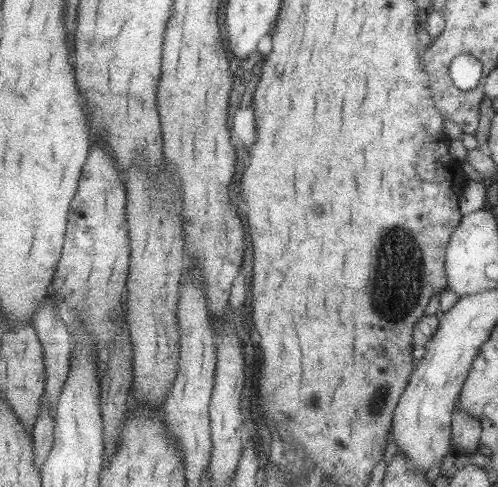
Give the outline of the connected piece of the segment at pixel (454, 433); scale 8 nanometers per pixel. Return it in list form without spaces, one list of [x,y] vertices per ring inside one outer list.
[[[456,406],[450,424],[450,439],[451,444],[455,446],[455,452],[465,456],[479,452],[477,443],[479,433],[481,433],[481,421],[469,417]]]

